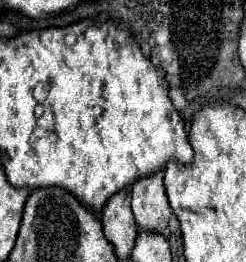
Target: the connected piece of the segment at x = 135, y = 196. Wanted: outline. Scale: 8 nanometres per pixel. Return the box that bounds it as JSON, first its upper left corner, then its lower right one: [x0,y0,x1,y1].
[132,171,172,233]

